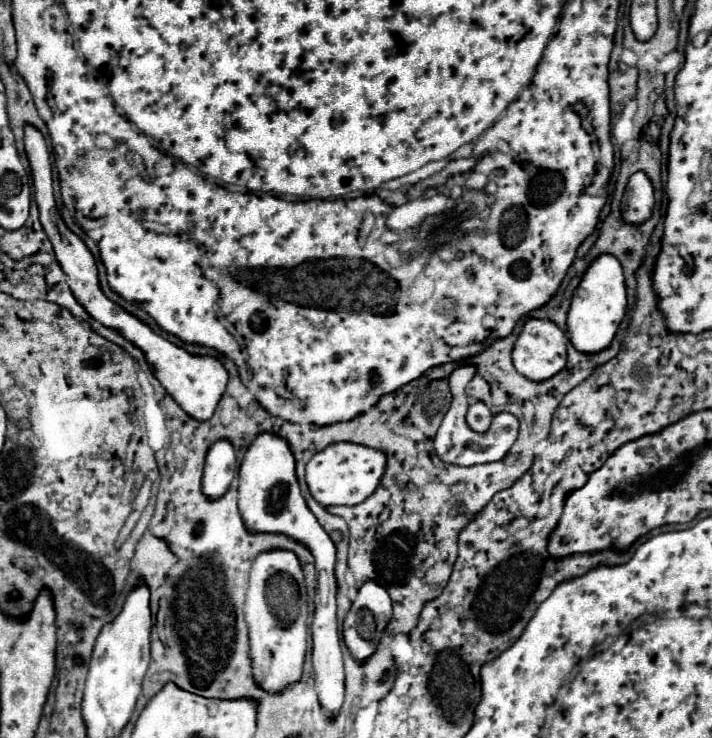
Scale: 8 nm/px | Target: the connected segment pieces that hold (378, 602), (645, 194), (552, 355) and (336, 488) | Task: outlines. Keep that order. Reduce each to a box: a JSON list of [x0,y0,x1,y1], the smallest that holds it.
[[342,579,392,661],[622,173,654,223],[512,319,566,381],[306,443,386,505]]

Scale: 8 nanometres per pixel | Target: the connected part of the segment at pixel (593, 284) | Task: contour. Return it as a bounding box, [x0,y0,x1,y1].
[568,255,626,353]

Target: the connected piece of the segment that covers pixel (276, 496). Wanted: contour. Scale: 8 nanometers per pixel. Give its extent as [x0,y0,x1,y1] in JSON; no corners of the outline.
[238,433,344,715]

